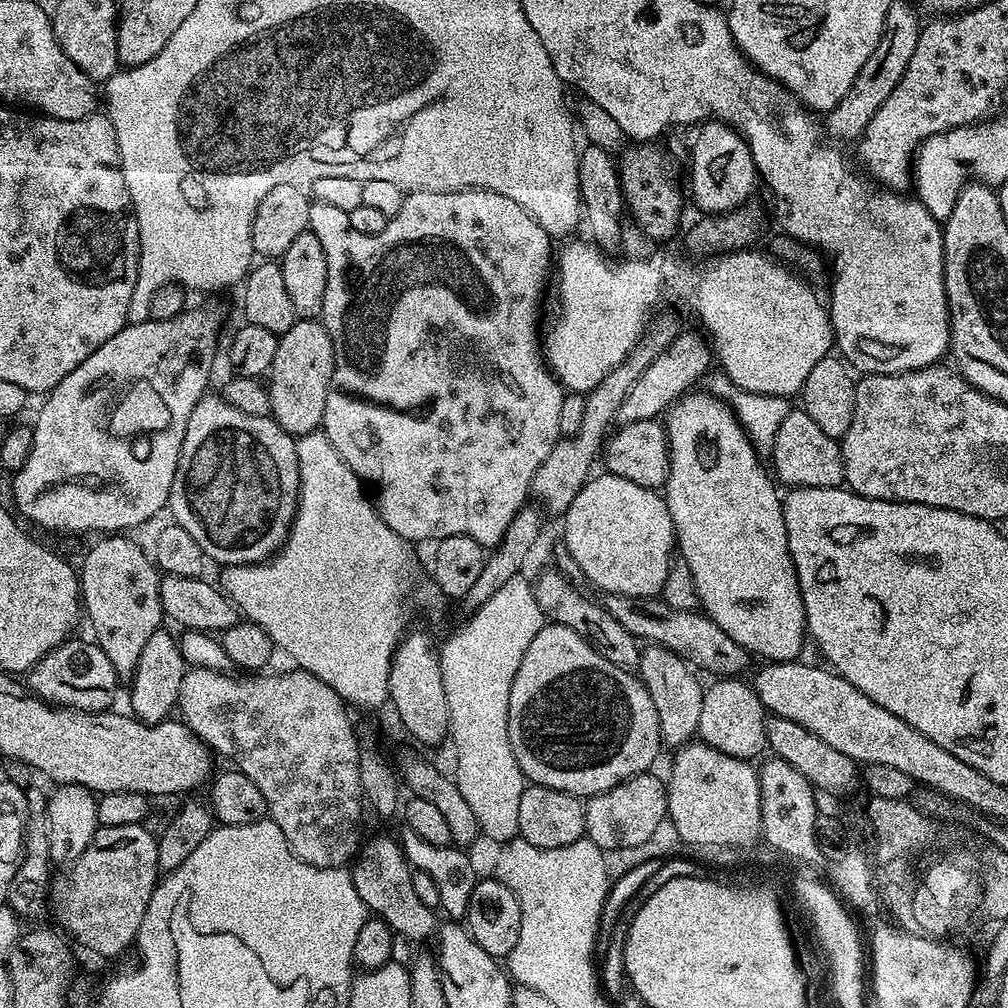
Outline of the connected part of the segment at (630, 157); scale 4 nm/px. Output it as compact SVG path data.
M644 142L632 149L618 161L620 186L627 211L644 227L652 240L668 240L680 224L680 211L684 208L684 196L676 181L676 168L664 157L664 152L652 142Z

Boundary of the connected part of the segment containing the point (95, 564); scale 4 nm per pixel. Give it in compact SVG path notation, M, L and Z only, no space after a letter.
M108 534L78 564L82 612L92 627L91 639L110 658L117 677L128 678L136 671L138 654L142 654L150 634L165 619L160 601L160 577L153 557L148 556L124 534Z

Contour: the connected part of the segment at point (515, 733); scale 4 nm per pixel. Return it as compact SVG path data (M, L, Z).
M545 623L545 628L533 631L530 646L526 646L526 654L522 658L522 666L514 674L514 682L510 686L510 706L508 707L508 733L510 734L510 746L514 750L516 760L524 771L525 777L533 785L542 788L553 788L568 792L572 796L587 798L597 796L599 792L610 790L628 780L632 776L638 776L642 772L649 771L656 760L656 755L662 749L660 739L660 727L658 726L658 714L654 710L654 702L650 702L650 694L644 689L644 683L639 675L633 674L627 668L614 666L598 649L588 644L574 630L570 630L561 624Z

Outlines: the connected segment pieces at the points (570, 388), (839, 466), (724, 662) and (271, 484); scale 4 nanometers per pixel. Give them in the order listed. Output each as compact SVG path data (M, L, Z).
M572 238L567 241L568 244L565 246L564 249L557 251L554 256L554 276L556 272L556 296L558 299L560 299L560 309L556 312L556 321L552 324L552 329L549 330L548 336L546 332L546 339L543 341L542 344L542 355L546 361L547 367L550 369L553 376L556 377L557 380L560 381L561 385L565 389L567 389L568 392L582 392L582 393L590 393L593 392L596 387L598 386L598 382L602 382L602 378L606 378L606 374L610 374L610 370L614 370L621 362L625 360L625 358L628 357L630 354L630 350L634 350L634 346L637 344L638 341L640 341L641 336L644 335L646 331L646 325L649 323L650 317L657 311L655 310L656 307L659 306L660 303L663 302L664 299L672 300L677 296L678 299L681 300L682 303L685 304L686 307L689 308L690 311L693 312L694 315L697 316L698 319L700 319L699 327L703 329L703 331L706 333L707 339L710 341L710 352L711 355L714 357L715 363L716 360L718 363L719 371L724 372L728 375L730 380L737 384L742 392L753 392L754 394L766 394L767 396L783 396L785 398L792 398L799 393L800 389L804 387L804 383L806 382L806 374L810 374L810 370L814 370L814 366L818 366L818 362L823 358L823 356L829 355L833 351L834 348L834 337L832 335L832 317L830 315L829 309L826 307L825 301L824 304L822 301L819 300L818 297L816 297L816 292L814 289L811 288L810 285L807 284L805 277L803 275L797 274L791 267L785 266L783 263L777 262L767 251L764 252L752 252L756 251L753 250L751 247L741 248L734 252L726 252L723 254L716 254L713 255L711 258L705 259L708 260L705 262L705 264L691 264L688 260L683 260L680 256L675 256L672 252L652 252L649 254L648 257L645 258L645 260L608 260L609 253L605 251L605 249L601 248L599 244L593 242L591 239L584 238L584 240L576 240L577 238Z
M803 410L788 411L782 426L778 426L778 438L774 438L770 459L775 479L781 485L788 484L784 486L838 488L845 483L844 459L840 453L837 437L825 434L814 423L814 418L810 418L810 414L806 414Z
M613 592L603 593L602 603L610 618L615 618L621 626L626 626L626 630L630 630L637 641L668 648L675 656L684 657L693 669L701 673L713 672L713 677L728 678L733 674L749 671L750 653L738 646L738 642L734 642L734 638L730 638L730 634L726 634L726 630L718 627L703 611L678 610L660 596L631 596Z
M205 394L194 406L190 414L190 422L186 422L186 434L182 438L182 450L178 458L178 466L174 474L174 486L170 486L167 507L172 508L171 519L198 542L198 546L203 550L205 557L209 561L217 560L220 566L229 564L261 564L268 557L276 555L280 547L284 545L284 539L288 536L288 531L292 529L292 520L296 516L296 501L300 498L300 467L298 466L298 454L296 453L296 440L278 422L273 420L271 415L255 416L254 414L242 414L234 406L230 406L224 400L223 395Z

